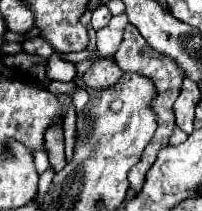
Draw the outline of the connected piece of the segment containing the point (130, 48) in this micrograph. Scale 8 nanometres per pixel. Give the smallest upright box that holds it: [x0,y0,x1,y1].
[115,24,185,192]

